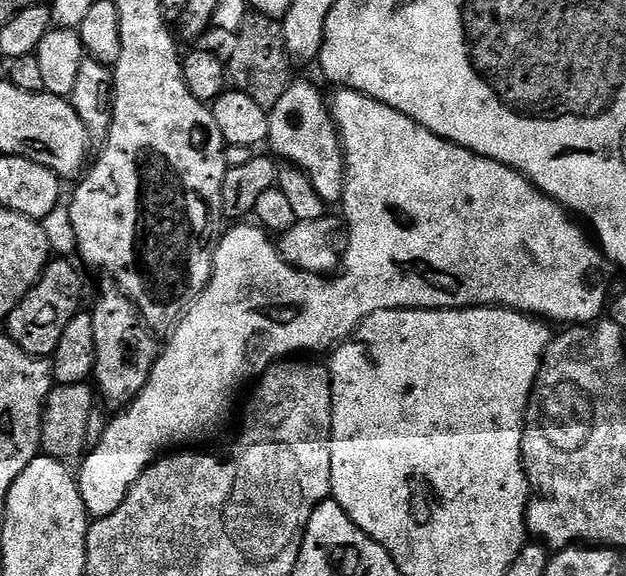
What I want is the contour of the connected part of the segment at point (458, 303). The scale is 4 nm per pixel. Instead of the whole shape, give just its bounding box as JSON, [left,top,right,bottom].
[78,88,608,518]

